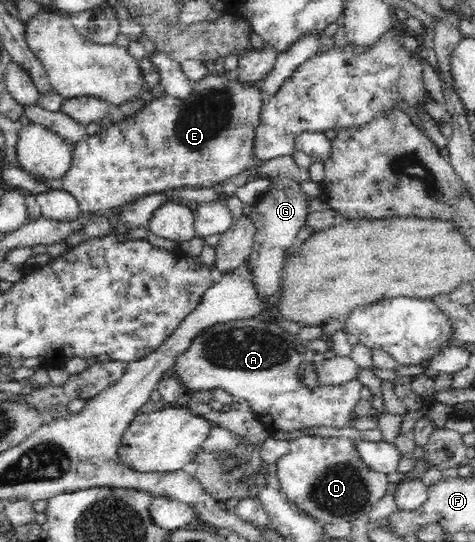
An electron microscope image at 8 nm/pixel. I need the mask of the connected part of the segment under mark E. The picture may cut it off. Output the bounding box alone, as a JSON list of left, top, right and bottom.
[60,71,263,225]

